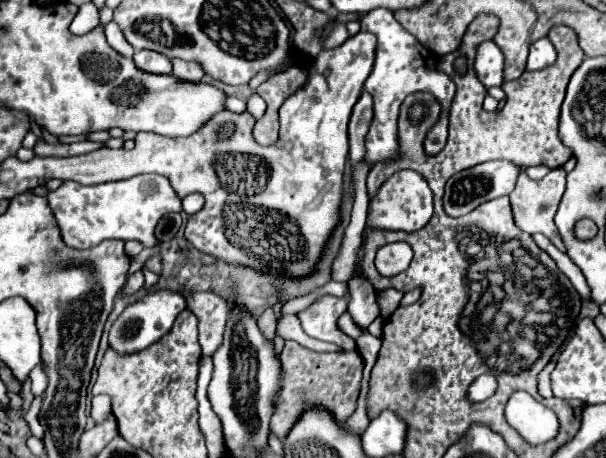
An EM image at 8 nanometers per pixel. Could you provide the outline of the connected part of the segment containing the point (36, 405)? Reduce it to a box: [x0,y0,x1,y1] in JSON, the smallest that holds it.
[23,396,44,439]

